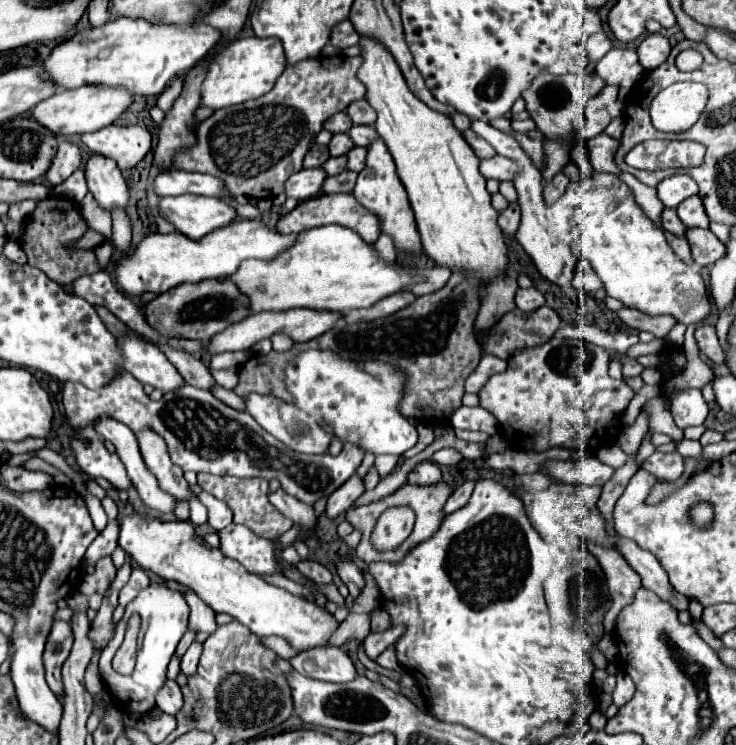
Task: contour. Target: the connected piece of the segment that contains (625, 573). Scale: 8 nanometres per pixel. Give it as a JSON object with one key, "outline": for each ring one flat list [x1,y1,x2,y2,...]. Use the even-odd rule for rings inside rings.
{"outline":[[586,541,586,545,588,545,590,553,600,561,600,567,606,573,608,589,610,589,610,595,614,601,612,609,604,617,604,629,610,635,610,633,614,633,618,613,622,611,622,607,626,607,626,603,634,601,634,591,638,591,638,587,642,583,638,579,638,573,626,563,626,559,622,559,622,555,618,551,604,549,604,547,598,547,588,541]]}

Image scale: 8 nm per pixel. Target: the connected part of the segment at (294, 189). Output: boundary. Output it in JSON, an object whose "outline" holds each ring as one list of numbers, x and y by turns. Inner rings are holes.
{"outline":[[322,167,302,169,286,181,286,195,296,201,306,201,310,197,316,197,322,189,324,179,326,179,326,171]]}

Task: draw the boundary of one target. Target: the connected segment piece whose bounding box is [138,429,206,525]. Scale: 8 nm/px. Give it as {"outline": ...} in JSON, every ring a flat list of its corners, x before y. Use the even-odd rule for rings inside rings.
{"outline":[[146,429,138,433,138,443,140,443,142,459,150,469,150,473,156,477,160,489,166,491,168,495,174,495,174,499,186,501,190,505,190,523,194,525,206,523,206,507,190,491,190,485,184,479,184,471,170,461,166,443,162,441,162,437]]}

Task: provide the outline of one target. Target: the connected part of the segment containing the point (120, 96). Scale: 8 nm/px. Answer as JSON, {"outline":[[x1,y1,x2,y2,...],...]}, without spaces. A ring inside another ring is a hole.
{"outline":[[80,87,74,91,56,91,50,99,38,103,30,117,42,127,50,129,54,135,82,135,90,131,98,131,110,123,114,123,134,101,134,95,124,87]]}

